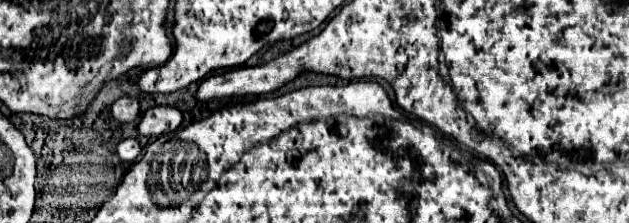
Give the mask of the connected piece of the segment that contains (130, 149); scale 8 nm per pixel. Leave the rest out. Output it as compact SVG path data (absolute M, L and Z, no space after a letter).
M124 139L118 145L118 155L120 155L122 161L136 161L140 151L142 151L142 147L140 147L140 143L136 139Z

